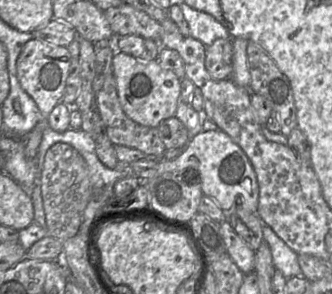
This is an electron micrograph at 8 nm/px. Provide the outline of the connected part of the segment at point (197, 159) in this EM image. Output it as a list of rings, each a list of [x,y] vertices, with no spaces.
[[[220,129],[201,131],[172,160],[166,160],[162,156],[158,161],[139,160],[124,166],[129,166],[131,174],[141,181],[151,180],[164,173],[195,171],[199,176],[203,195],[215,200],[222,210],[229,211],[239,206],[248,213],[257,214],[259,185],[254,168],[242,148]]]

